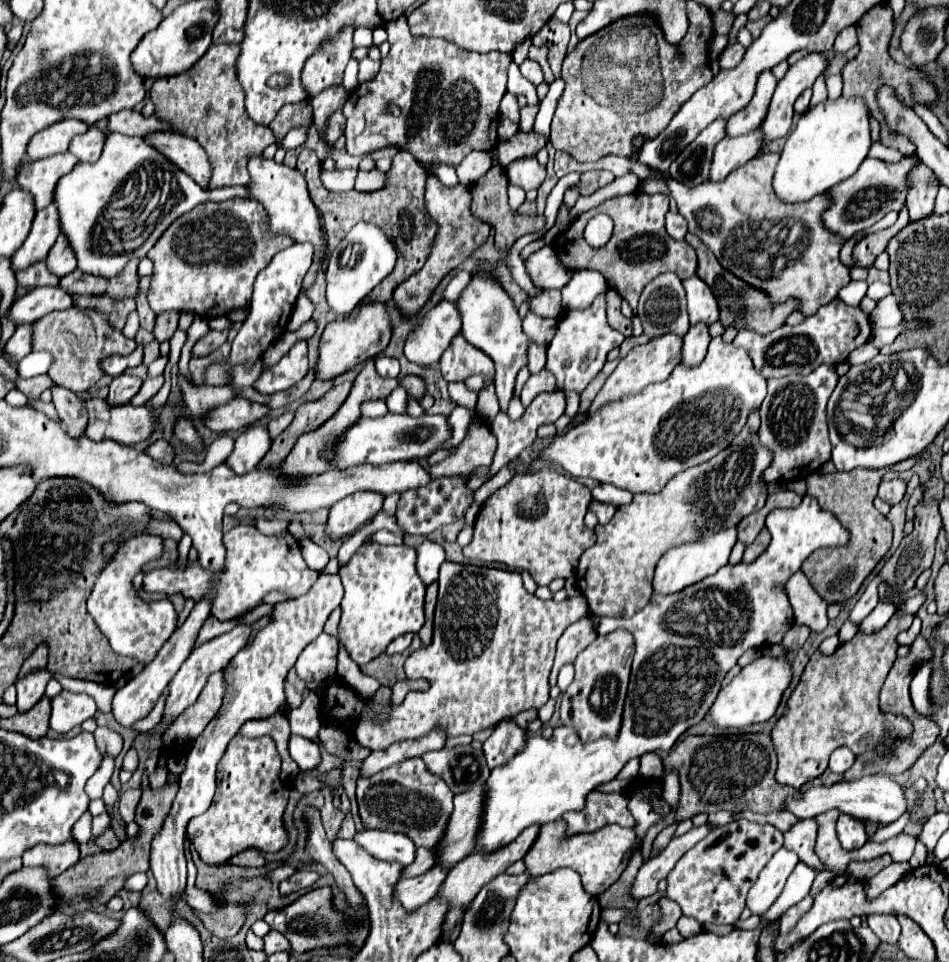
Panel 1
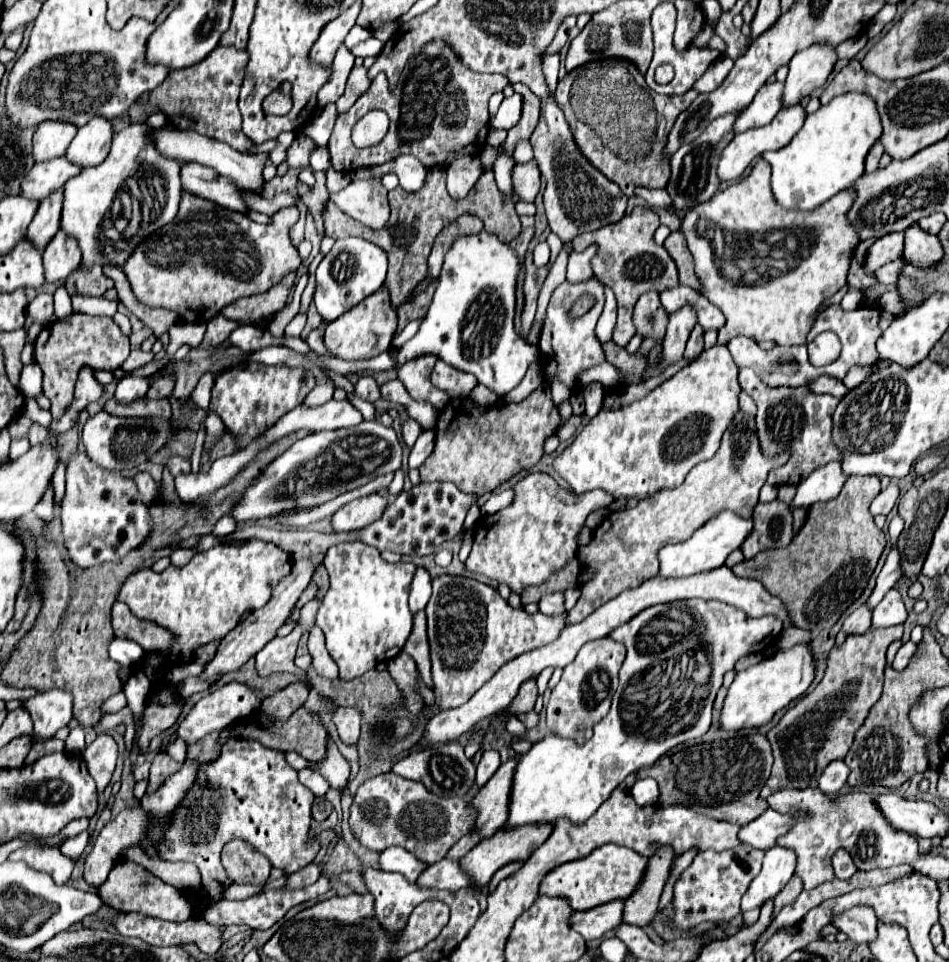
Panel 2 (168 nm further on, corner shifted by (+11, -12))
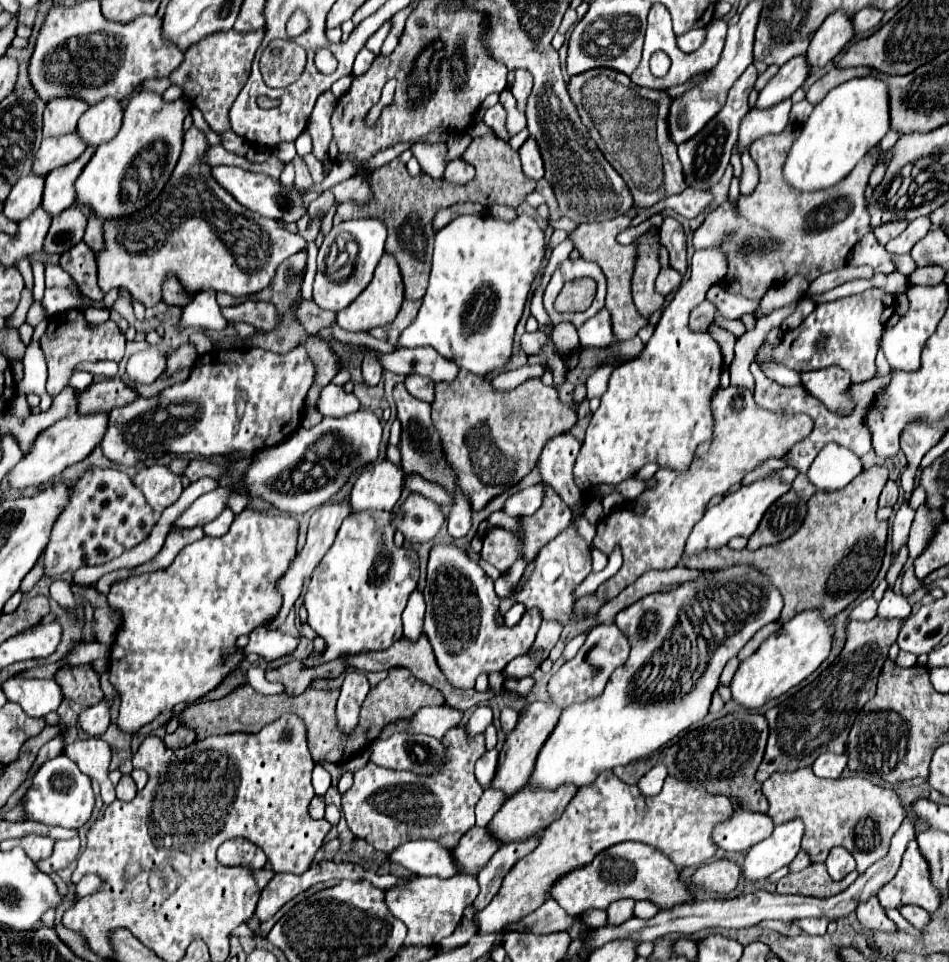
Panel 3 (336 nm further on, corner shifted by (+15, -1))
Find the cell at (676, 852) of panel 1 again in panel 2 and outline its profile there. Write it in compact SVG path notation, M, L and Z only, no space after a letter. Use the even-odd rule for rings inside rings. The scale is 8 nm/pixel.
M613 900L603 906L585 912L573 912L569 918L569 926L577 930L587 942L595 942L613 928L621 924L623 916L623 900Z

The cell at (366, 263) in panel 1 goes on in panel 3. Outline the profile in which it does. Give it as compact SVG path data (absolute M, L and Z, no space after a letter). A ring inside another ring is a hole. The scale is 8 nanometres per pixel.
M367 217L367 219L341 221L339 225L333 225L329 235L325 235L323 245L319 247L317 275L313 281L313 301L321 309L329 309L335 313L345 309L351 301L355 301L359 293L373 279L373 271L385 253L385 239L387 239L387 229L379 219ZM347 241L353 241L357 249L355 245L347 247Z

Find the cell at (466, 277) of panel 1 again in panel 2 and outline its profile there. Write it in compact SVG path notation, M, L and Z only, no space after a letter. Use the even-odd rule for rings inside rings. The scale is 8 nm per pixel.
M417 319L409 322L403 331L396 336L392 341L392 346L395 348L400 348L406 341L410 340L419 330L422 319Z

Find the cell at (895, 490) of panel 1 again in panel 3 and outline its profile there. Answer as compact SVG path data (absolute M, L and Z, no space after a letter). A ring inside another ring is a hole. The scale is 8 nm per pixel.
M887 481L887 485L883 487L881 491L881 497L879 497L879 507L893 507L897 503L897 485L895 481Z

